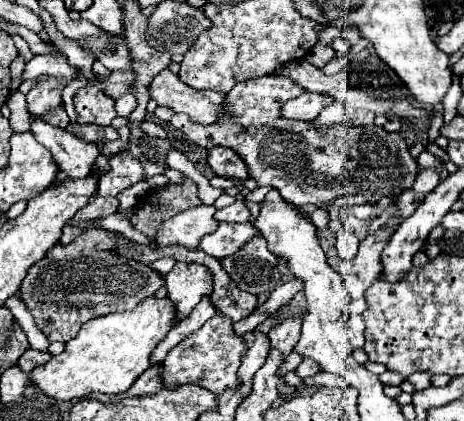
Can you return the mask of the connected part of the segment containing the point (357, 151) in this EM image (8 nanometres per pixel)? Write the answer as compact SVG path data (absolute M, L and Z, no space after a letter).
M266 75L234 85L228 93L228 111L232 111L232 117L204 127L188 123L184 115L172 115L170 125L202 148L220 145L234 149L248 163L250 177L260 185L276 187L282 199L296 207L306 203L320 207L342 195L354 193L374 203L374 197L396 197L414 183L420 169L410 157L408 145L400 133L386 133L376 125L312 131L312 121L280 119L280 107L302 93L304 89L286 75Z

